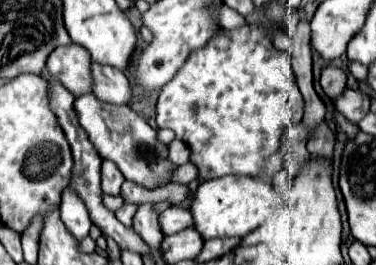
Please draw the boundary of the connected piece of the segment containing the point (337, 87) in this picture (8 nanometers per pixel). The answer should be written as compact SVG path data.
M326 65L322 71L322 77L320 77L320 85L330 99L336 99L346 89L346 75L338 67Z

